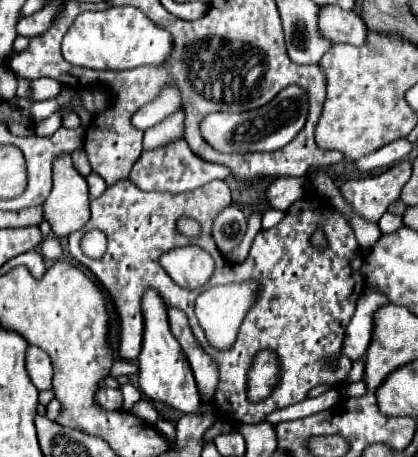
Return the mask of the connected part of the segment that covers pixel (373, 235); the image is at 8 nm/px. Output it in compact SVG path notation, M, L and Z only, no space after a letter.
M344 212L346 218L350 220L350 224L354 224L356 236L358 236L358 244L362 250L372 250L374 244L380 240L382 232L378 228L378 224L366 224L366 220L354 216L354 212Z

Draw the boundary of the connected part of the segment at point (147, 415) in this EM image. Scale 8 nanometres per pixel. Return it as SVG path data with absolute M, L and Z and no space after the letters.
M140 400L140 402L136 402L128 412L134 414L134 416L138 416L138 418L142 418L142 420L148 420L148 424L154 424L154 422L158 420L156 408L154 408L148 400Z

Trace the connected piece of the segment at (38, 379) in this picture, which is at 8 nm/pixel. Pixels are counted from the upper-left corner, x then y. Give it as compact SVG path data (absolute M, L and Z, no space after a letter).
M30 346L26 350L26 370L28 370L28 376L30 376L32 384L38 390L50 388L50 382L52 382L52 362L50 362L48 354L44 350L40 350L38 346Z

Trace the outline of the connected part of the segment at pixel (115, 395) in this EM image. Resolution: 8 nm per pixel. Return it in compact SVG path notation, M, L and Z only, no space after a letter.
M102 388L96 396L98 402L102 402L102 406L106 406L106 410L120 410L122 408L122 392L120 388Z

